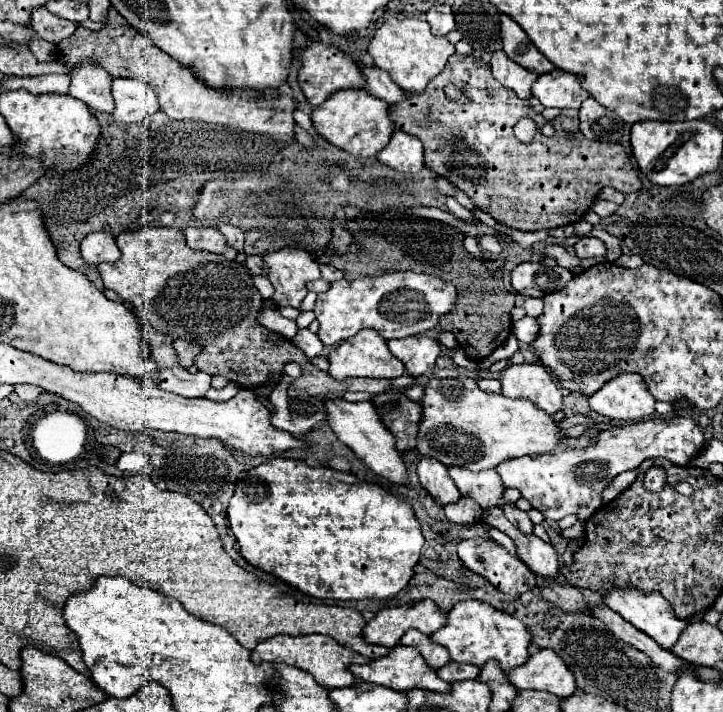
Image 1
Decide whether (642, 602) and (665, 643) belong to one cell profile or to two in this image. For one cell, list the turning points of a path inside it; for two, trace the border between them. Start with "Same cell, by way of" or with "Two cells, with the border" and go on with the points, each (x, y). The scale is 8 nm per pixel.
Same cell, by way of (650, 610), (662, 638)

